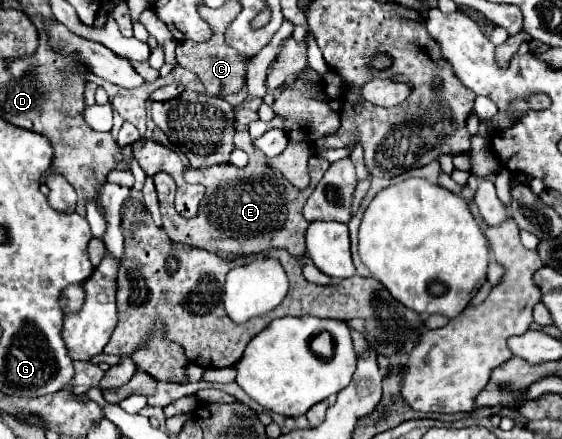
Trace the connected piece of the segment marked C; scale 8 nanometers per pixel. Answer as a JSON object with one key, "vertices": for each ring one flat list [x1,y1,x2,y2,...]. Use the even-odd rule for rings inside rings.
{"vertices":[[214,30,214,36,208,42,197,43,191,40,183,40,178,42,175,49,178,64,184,66,186,70,192,70,194,74,200,76,202,84,206,86,208,94,212,96,226,96,226,94,234,94,244,80,246,74,246,56,240,56,236,50,232,50,230,46,226,46,224,42,224,30,222,34,218,34,218,30]]}

